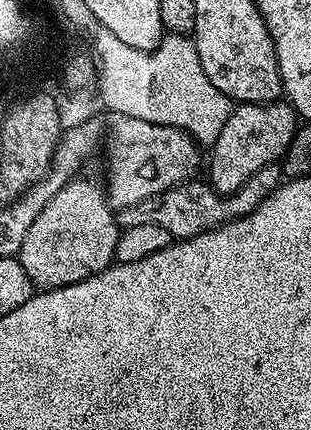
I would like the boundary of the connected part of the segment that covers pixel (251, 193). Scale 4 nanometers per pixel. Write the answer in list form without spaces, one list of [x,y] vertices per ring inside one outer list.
[[[277,164],[265,165],[260,172],[252,175],[252,179],[248,179],[248,183],[244,183],[244,187],[225,195],[217,193],[208,183],[202,182],[201,185],[198,179],[191,179],[184,185],[177,185],[160,195],[144,199],[126,209],[117,210],[116,216],[122,229],[136,227],[143,223],[156,223],[164,227],[164,231],[168,231],[171,239],[195,237],[201,233],[219,229],[229,221],[246,217],[252,211],[256,211],[256,207],[260,207],[260,203],[268,199],[268,195],[272,195],[278,188],[283,177],[284,174]]]

